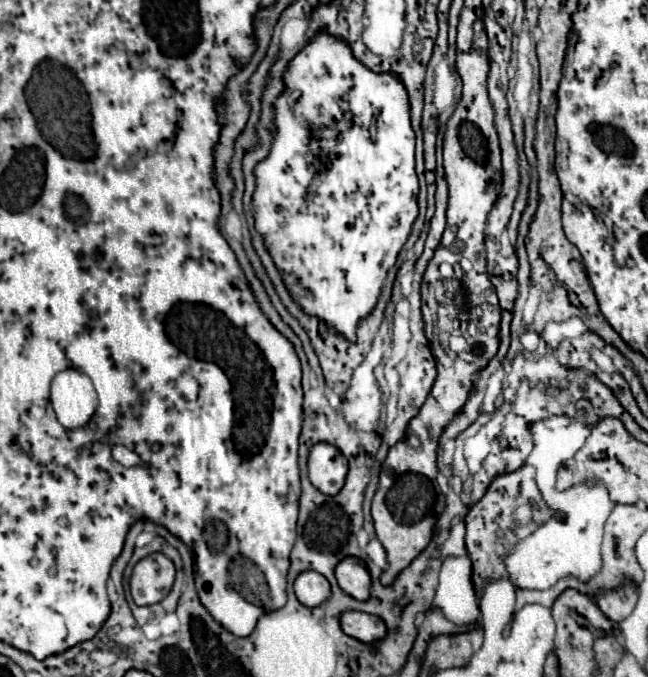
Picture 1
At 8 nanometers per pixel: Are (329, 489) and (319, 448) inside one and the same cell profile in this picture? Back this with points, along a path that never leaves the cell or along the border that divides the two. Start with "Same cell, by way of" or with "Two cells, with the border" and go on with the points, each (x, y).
Same cell, by way of (326, 487)

